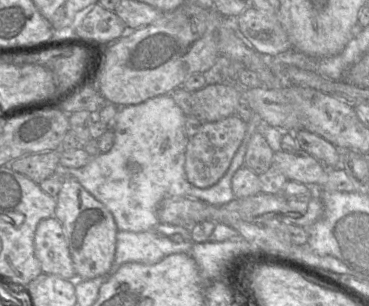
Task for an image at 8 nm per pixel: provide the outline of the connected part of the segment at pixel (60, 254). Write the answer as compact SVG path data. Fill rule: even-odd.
M54 216L38 224L34 235L34 252L43 273L76 280L63 228Z

